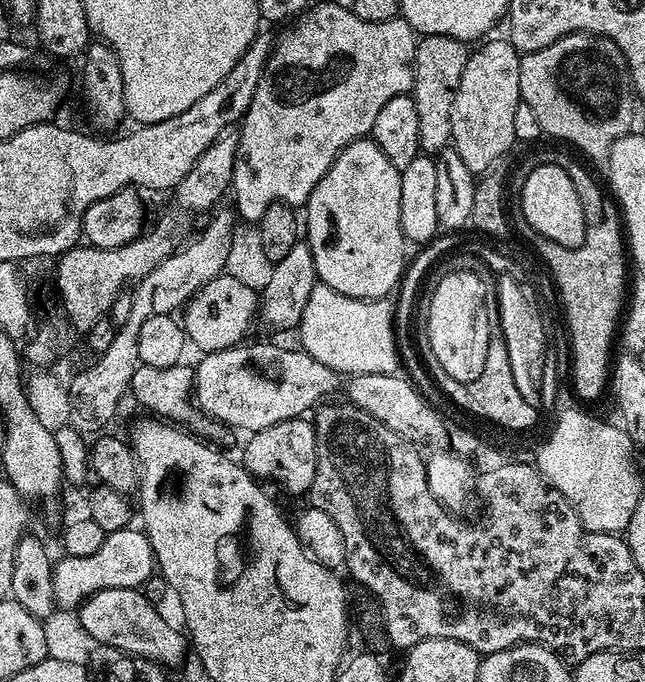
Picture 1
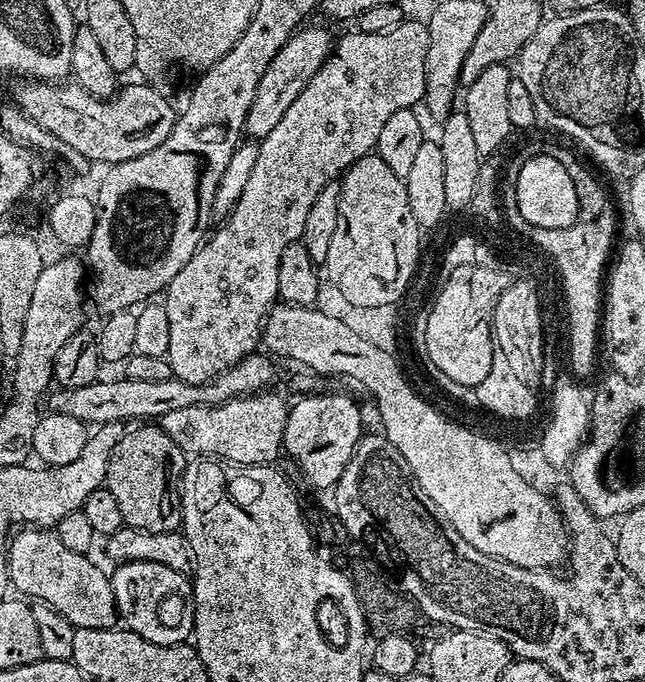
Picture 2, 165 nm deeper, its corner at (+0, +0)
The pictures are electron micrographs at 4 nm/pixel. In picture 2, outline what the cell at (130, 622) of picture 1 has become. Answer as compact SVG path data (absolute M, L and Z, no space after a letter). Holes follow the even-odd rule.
M31 526L20 531L11 537L8 546L8 578L11 587L15 591L17 588L21 597L48 604L58 614L64 615L75 629L111 628L117 623L118 613L109 573L103 572L91 560L91 555L66 550L66 546L58 542L55 531Z

